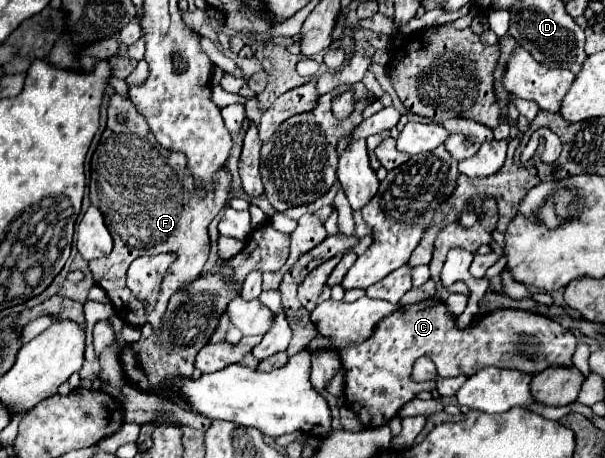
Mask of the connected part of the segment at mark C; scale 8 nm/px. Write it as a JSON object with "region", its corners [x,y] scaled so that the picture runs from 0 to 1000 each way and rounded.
{"region":[[[711,651],[681,668],[664,668],[638,690],[605,747],[585,751],[559,769],[559,777],[572,808],[572,882],[592,895],[602,930],[621,934],[648,917],[691,856],[714,856],[721,847],[721,830],[681,830],[681,799],[694,777],[714,782],[727,825],[757,817],[780,821],[800,799],[843,803],[883,821],[909,799],[945,799],[949,764],[952,734],[909,694],[866,677],[817,677],[790,690],[783,712],[777,707],[770,721],[757,721],[754,694],[737,677],[737,664]]]}

